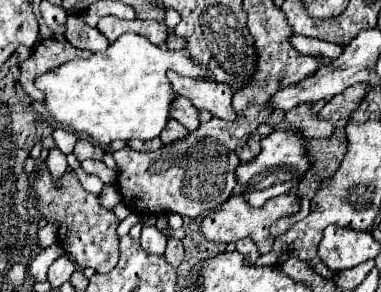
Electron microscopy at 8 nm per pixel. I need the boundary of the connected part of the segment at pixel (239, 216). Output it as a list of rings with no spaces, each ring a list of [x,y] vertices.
[[[283,194],[283,196],[277,196],[277,198],[269,198],[261,208],[253,208],[253,206],[247,204],[247,200],[243,202],[243,200],[231,196],[219,210],[211,212],[209,216],[205,216],[201,220],[201,234],[209,242],[225,242],[225,244],[235,242],[235,240],[239,240],[243,236],[245,238],[253,238],[257,248],[259,248],[259,252],[267,254],[271,250],[271,246],[273,246],[273,238],[269,234],[269,226],[277,218],[291,216],[291,214],[297,214],[297,212],[299,212],[299,198],[295,194],[293,196],[291,194]]]

